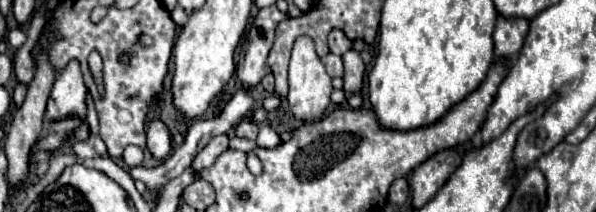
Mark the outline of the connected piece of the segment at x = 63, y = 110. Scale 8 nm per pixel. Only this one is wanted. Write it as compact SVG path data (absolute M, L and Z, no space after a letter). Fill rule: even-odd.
M73 59L63 71L59 71L53 83L53 91L47 101L47 121L59 121L69 115L85 119L85 93L87 87L83 83L79 61Z

